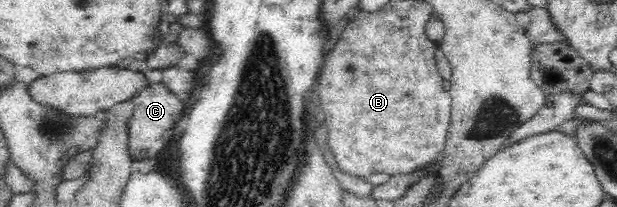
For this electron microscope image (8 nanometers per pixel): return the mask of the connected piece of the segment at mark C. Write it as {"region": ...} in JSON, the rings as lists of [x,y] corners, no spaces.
{"region":[[[162,82],[148,85],[132,101],[135,107],[129,121],[129,155],[134,162],[152,159],[174,138],[174,127],[183,115],[184,102]]]}

